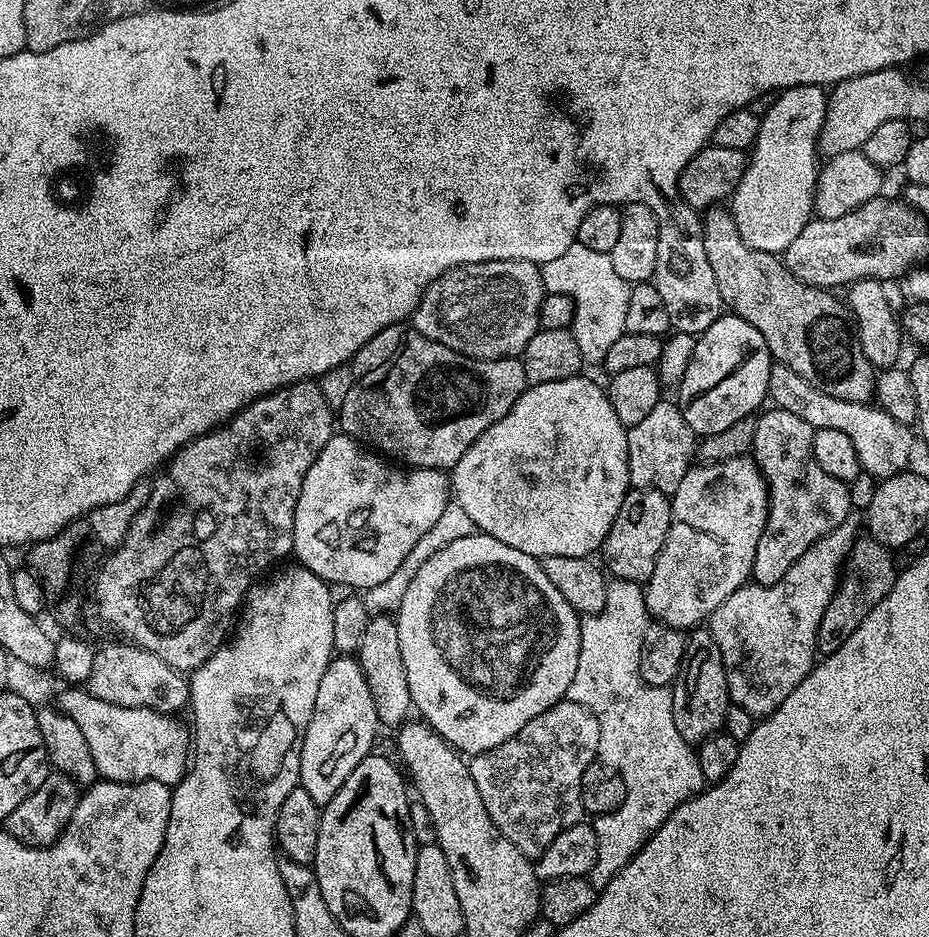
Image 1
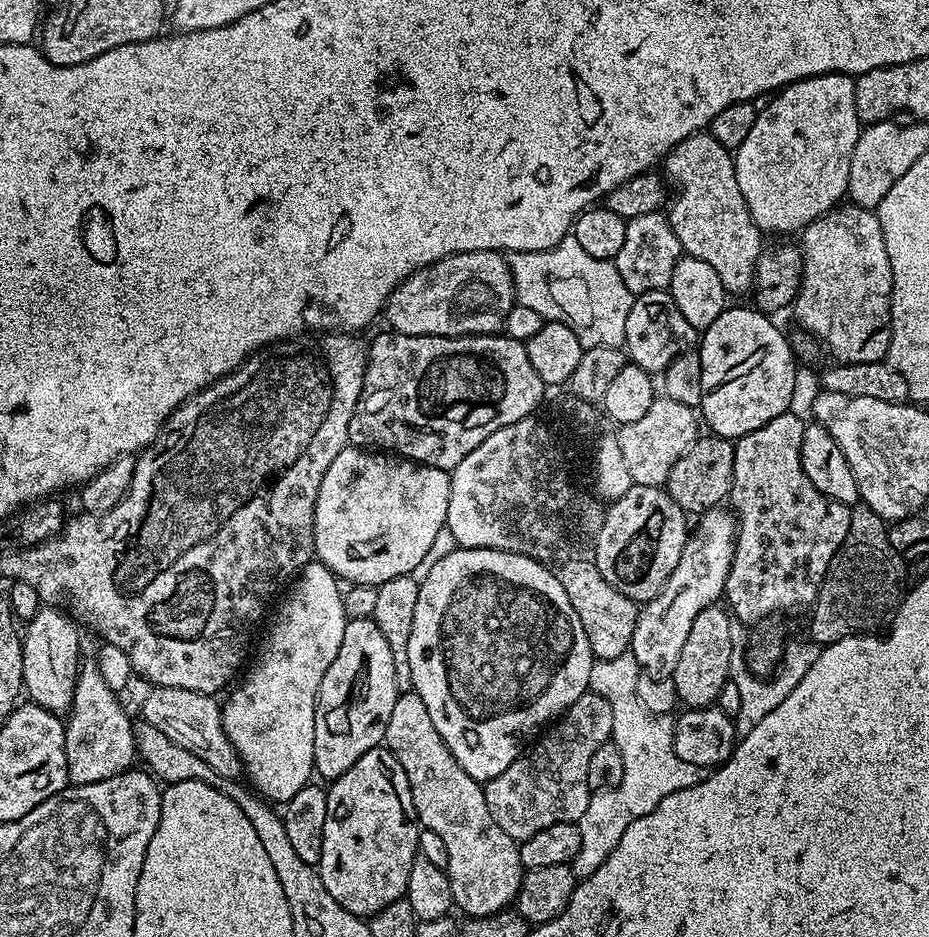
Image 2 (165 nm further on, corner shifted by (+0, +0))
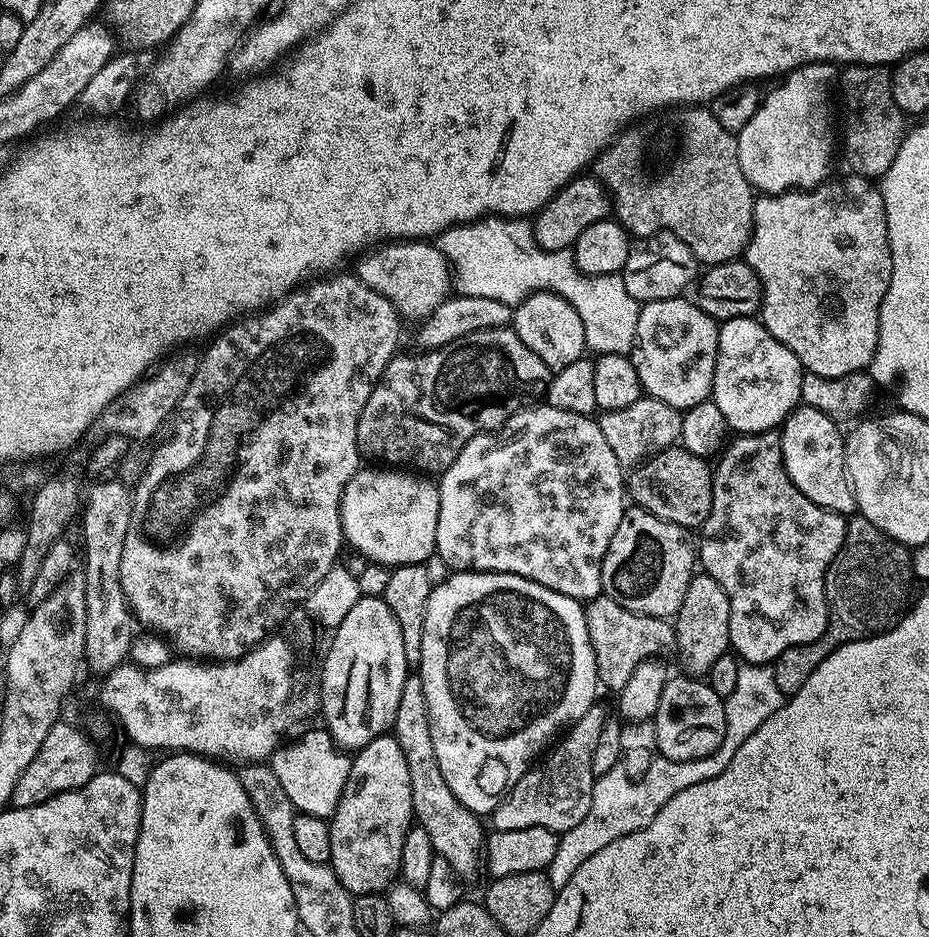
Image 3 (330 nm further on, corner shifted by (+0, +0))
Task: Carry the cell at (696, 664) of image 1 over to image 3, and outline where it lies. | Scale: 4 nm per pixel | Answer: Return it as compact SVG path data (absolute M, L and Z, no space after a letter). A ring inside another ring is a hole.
M706 574L693 575L682 598L682 606L674 617L674 653L680 659L683 675L707 677L710 666L718 662L730 648L730 602L726 590Z

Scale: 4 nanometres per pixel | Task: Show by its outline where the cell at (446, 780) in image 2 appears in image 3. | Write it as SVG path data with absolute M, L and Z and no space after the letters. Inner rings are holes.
M410 674L402 686L402 698L398 698L398 710L396 711L396 723L394 735L398 746L402 746L402 754L406 754L406 770L410 770L410 794L412 795L412 814L415 823L430 834L430 842L434 846L436 855L444 856L450 866L460 877L461 881L468 882L482 872L482 853L486 848L486 828L483 828L481 817L477 816L450 790L446 778L442 778L442 770L438 766L438 754L434 754L434 741L430 738L430 718L426 706L426 694L422 690L422 678L419 674Z

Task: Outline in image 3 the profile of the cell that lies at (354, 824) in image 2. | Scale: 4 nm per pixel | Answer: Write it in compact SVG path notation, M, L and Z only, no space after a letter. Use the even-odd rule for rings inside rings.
M385 734L374 738L374 742L355 753L352 769L328 825L332 855L330 866L345 890L351 892L353 897L387 893L399 877L402 842L413 824L410 770L406 770L406 754L402 754L402 746L398 746L395 735Z

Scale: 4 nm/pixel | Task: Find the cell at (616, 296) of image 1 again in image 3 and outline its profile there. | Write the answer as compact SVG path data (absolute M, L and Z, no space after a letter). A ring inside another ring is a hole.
M485 218L483 220L473 220L471 224L458 224L455 228L448 228L445 232L441 232L438 237L438 247L440 253L449 260L451 267L454 269L454 282L459 291L465 296L481 296L482 298L498 298L498 302L506 302L510 305L518 305L531 296L533 292L553 292L562 298L566 298L566 302L570 302L570 306L574 306L574 310L578 310L578 318L582 318L582 330L586 330L586 342L588 348L596 354L609 352L610 354L618 354L623 356L631 353L632 343L636 340L636 331L638 330L638 314L640 313L641 301L630 298L630 290L626 290L626 282L623 275L615 276L588 276L580 270L576 265L575 255L571 251L548 252L547 249L541 248L534 239L534 228L527 219L524 218Z

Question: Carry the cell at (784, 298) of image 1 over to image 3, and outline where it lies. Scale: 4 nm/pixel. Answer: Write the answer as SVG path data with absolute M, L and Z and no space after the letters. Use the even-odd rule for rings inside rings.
M684 106L679 110L657 115L655 120L656 124L648 124L652 122L637 122L625 128L594 161L595 175L602 178L612 197L615 219L627 232L636 238L652 236L656 232L663 231L674 233L678 238L682 238L682 242L686 242L686 246L690 246L690 250L696 256L697 261L704 266L725 264L743 257L748 246L748 240L752 236L754 189L752 185L748 184L746 175L744 175L741 166L739 166L737 137L733 133L727 132L722 126L722 122L718 122L718 118L714 118L712 111L704 106Z

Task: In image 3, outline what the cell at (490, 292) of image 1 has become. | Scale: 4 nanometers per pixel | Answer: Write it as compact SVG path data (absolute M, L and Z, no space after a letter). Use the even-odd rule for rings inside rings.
M388 242L363 255L358 263L360 265L354 269L358 279L366 286L370 286L370 290L382 294L382 298L389 300L401 317L408 319L409 316L410 319L416 320L415 322L423 321L432 312L438 310L438 306L444 300L449 299L454 288L449 260L440 253L439 247L432 242Z

